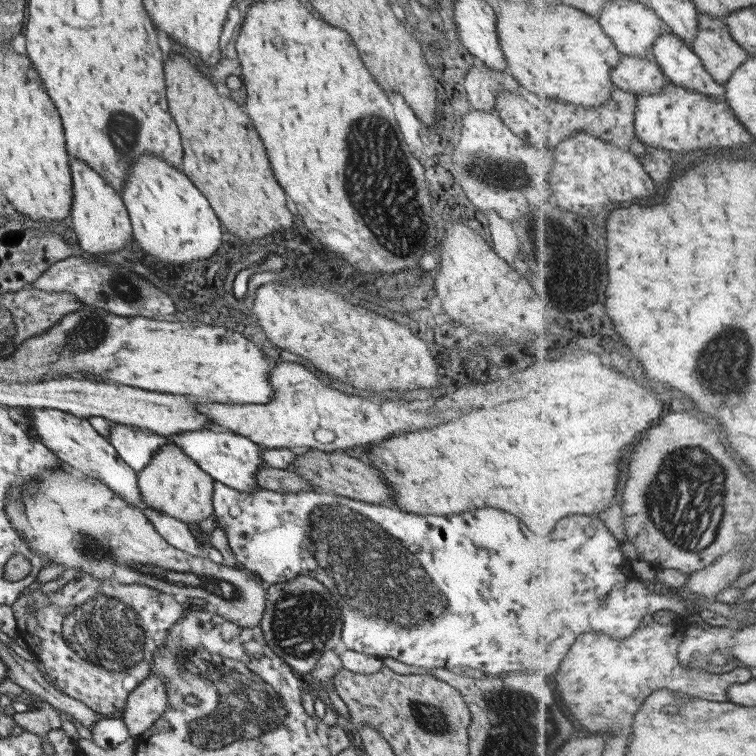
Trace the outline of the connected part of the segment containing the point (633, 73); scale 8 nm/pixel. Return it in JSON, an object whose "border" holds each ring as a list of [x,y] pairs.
{"border":[[[623,54],[621,65],[615,69],[614,82],[620,88],[637,95],[663,92],[670,79],[655,57],[640,58]]]}

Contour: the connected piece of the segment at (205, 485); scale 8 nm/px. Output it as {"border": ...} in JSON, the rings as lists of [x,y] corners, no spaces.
{"border":[[[166,442],[151,461],[137,473],[141,500],[148,508],[190,524],[202,522],[213,513],[213,478],[173,442]]]}

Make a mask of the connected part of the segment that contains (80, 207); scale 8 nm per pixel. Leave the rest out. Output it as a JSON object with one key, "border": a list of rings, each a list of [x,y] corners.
{"border":[[[69,157],[72,177],[73,205],[69,222],[79,244],[90,254],[104,254],[107,251],[122,250],[133,238],[133,228],[121,193],[116,192],[93,168],[85,162]]]}

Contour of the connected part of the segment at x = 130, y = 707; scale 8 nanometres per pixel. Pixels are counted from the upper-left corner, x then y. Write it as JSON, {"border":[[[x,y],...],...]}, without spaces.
{"border":[[[160,675],[146,678],[132,694],[117,716],[127,726],[128,734],[137,738],[144,734],[166,710],[168,687]]]}

